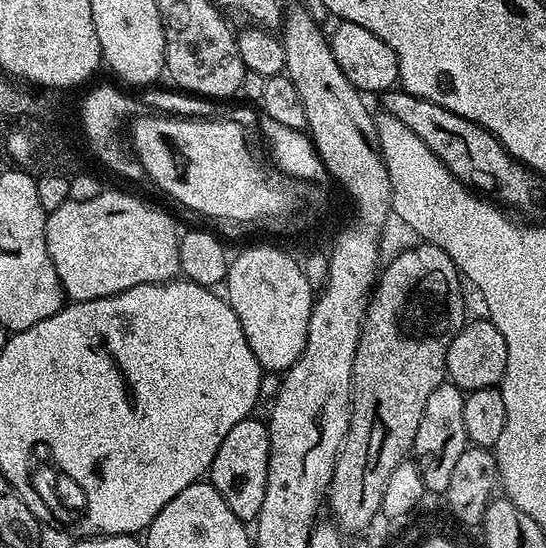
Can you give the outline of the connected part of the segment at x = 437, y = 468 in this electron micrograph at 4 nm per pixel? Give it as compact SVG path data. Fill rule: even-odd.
M443 382L436 386L436 390L432 390L432 395L424 405L424 418L420 418L420 426L416 430L412 456L418 465L427 493L445 493L448 481L452 478L452 469L468 446L464 430L465 401L466 393L461 388Z

